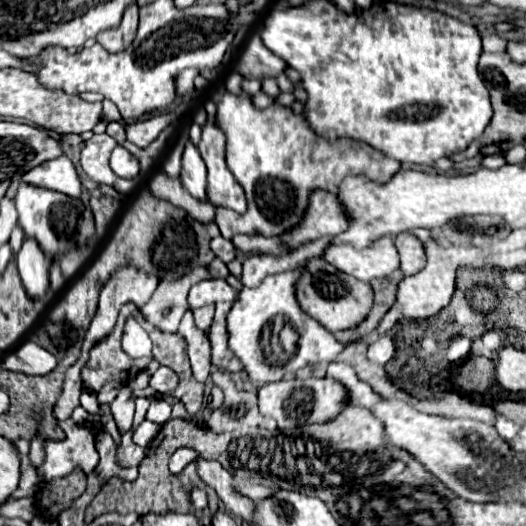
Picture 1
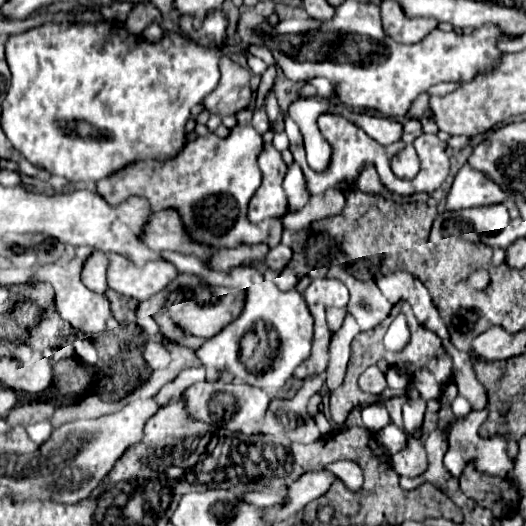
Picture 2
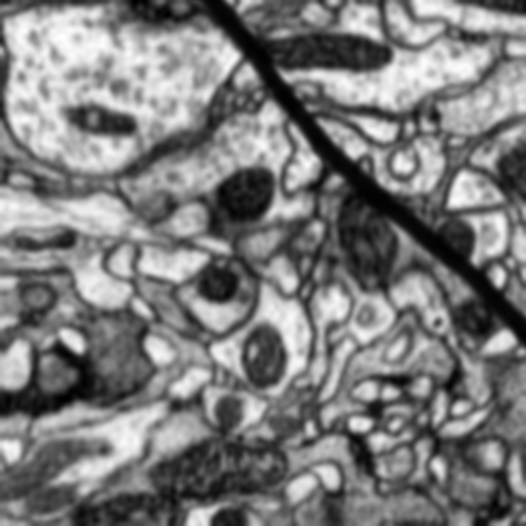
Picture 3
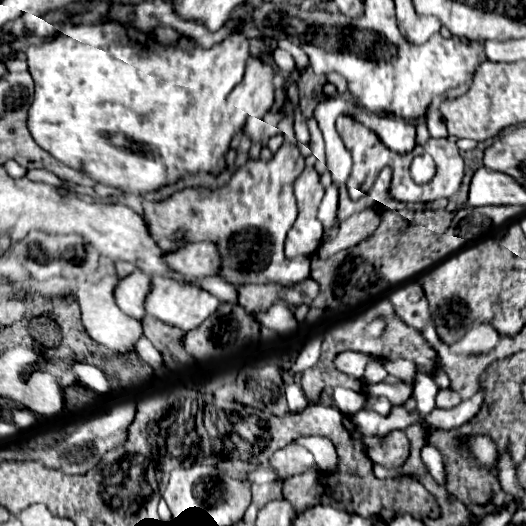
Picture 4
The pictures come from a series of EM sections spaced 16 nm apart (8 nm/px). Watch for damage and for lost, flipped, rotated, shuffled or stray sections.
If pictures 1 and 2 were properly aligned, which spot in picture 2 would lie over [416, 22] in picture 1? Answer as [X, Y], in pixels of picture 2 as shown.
[75, 38]

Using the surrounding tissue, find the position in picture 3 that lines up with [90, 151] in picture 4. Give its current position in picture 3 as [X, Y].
[65, 140]

